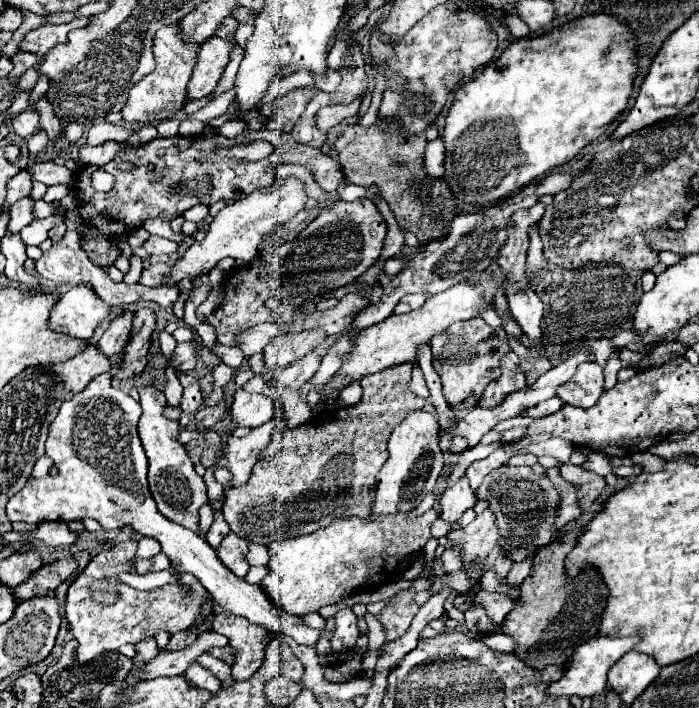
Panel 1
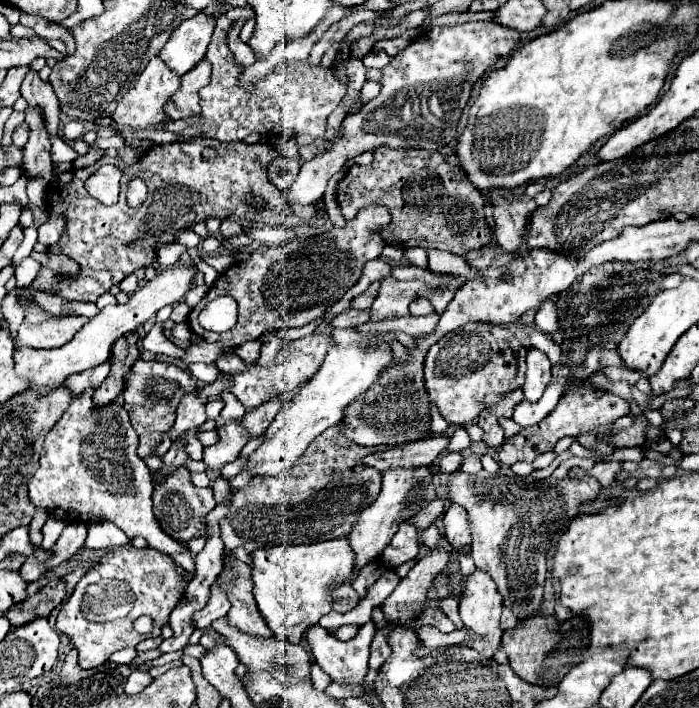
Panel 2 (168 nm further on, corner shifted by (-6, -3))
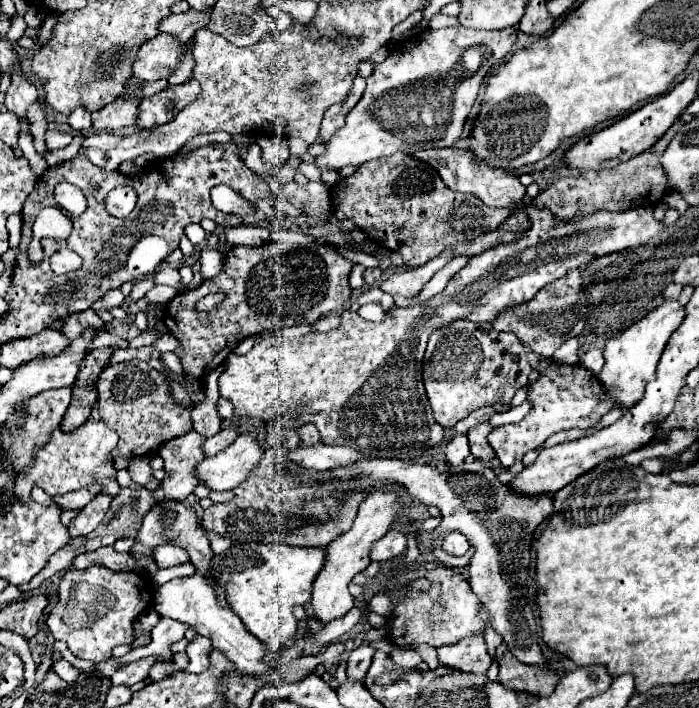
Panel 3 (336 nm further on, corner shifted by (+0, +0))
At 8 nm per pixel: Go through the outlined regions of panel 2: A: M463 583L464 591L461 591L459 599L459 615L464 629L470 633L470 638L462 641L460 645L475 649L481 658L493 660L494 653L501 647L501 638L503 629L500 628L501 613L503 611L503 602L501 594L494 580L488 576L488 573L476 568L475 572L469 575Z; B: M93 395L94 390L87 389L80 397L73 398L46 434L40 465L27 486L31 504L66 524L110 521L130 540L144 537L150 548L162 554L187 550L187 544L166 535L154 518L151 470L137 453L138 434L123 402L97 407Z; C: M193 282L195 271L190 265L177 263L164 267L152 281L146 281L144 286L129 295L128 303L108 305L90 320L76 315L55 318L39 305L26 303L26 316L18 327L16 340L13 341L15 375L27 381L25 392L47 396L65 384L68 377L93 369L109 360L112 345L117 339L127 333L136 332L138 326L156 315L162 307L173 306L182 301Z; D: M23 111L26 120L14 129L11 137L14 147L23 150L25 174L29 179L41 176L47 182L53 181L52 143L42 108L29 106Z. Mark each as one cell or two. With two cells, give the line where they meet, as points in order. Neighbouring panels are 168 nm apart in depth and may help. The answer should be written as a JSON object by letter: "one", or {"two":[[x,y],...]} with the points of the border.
{"A":"one","B":"one","C":{"two":[[87,320],[68,341],[60,346],[54,348],[21,346],[15,350]]},"D":{"two":[[25,122],[28,128],[28,136],[23,150]]}}

